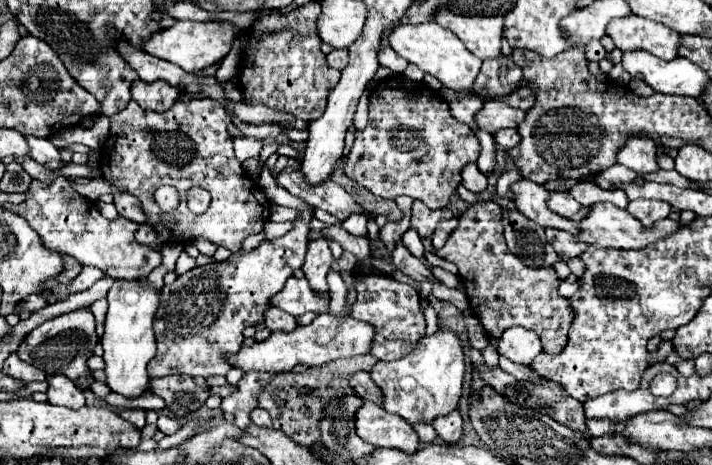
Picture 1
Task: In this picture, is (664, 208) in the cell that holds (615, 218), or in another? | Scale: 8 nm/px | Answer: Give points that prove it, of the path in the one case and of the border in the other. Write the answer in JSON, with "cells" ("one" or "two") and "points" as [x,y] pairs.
{"cells":"two","points":[[627,209],[646,227],[656,224],[659,220],[668,218]]}

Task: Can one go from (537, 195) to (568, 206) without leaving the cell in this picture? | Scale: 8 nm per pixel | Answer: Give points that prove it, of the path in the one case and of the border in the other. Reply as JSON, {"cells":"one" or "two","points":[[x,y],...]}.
{"cells":"two","points":[[551,192],[551,195],[548,199],[549,208],[552,208],[553,212],[560,213],[561,216],[571,218]]}

